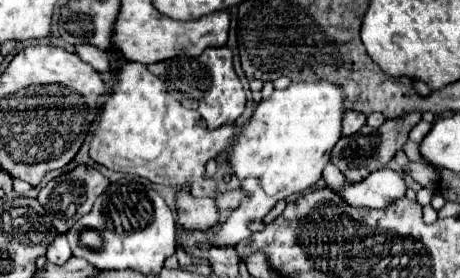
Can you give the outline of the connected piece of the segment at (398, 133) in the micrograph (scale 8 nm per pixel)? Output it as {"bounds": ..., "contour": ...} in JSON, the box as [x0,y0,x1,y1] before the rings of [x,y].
{"bounds":[333,112,421,182],"contour":[[[411,112],[405,114],[401,118],[393,118],[393,120],[385,120],[379,128],[371,128],[371,126],[363,126],[357,134],[353,136],[343,136],[335,148],[333,148],[333,164],[343,172],[343,176],[347,178],[347,182],[361,182],[365,180],[371,172],[381,170],[393,156],[397,150],[403,148],[403,144],[407,142],[407,134],[409,130],[421,120],[419,112]]]}

